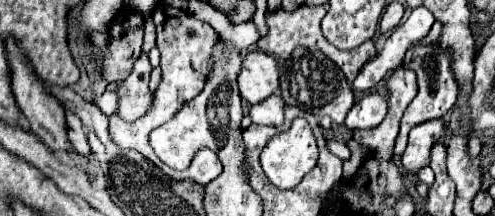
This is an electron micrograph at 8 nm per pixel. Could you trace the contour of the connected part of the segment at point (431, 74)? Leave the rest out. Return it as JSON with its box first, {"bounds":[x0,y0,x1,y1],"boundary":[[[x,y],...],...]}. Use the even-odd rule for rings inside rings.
{"bounds":[394,44,458,156],"boundary":[[[432,44],[432,46],[420,46],[420,48],[410,48],[406,58],[404,58],[404,66],[408,68],[414,68],[416,74],[418,74],[418,94],[416,98],[410,102],[410,106],[406,108],[404,116],[402,116],[402,122],[400,122],[400,134],[396,138],[396,144],[394,144],[394,156],[400,156],[406,148],[406,142],[408,142],[408,132],[422,124],[422,122],[428,122],[428,120],[436,120],[436,118],[442,118],[444,114],[448,114],[454,104],[456,104],[456,96],[458,96],[458,84],[454,80],[454,74],[450,70],[450,60],[448,56],[440,50],[438,44]],[[420,54],[420,58],[416,58]],[[424,54],[424,58],[422,58]]]}

